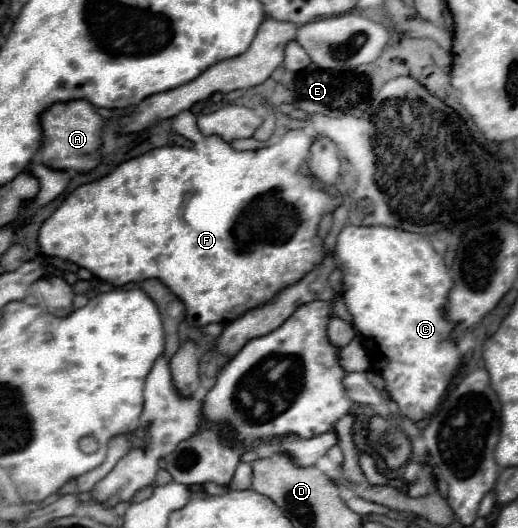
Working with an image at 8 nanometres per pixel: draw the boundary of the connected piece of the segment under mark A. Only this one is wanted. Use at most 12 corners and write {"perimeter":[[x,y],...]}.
{"perimeter":[[87,100],[43,110],[43,164],[93,170],[103,120]]}

